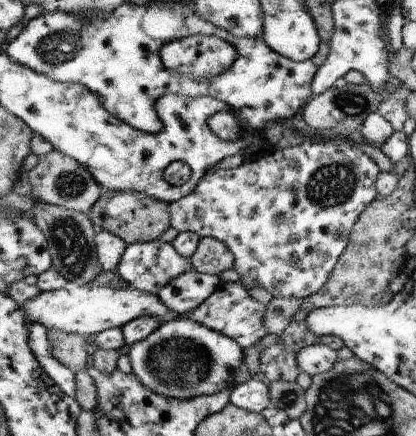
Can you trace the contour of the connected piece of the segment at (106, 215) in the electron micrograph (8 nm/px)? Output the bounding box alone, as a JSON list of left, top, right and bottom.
[90,190,172,246]

